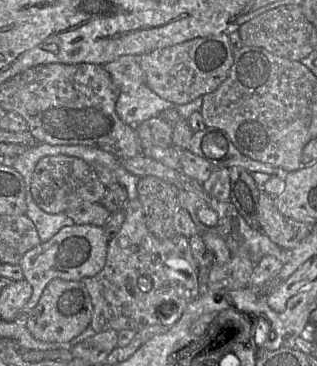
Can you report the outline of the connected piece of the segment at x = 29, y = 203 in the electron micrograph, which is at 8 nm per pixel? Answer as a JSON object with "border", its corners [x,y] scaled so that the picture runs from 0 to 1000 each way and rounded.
{"border":[[[95,519],[82,522],[82,590],[114,620],[129,661],[158,656],[199,620],[237,615],[205,582],[155,585],[139,579],[107,552]]]}

